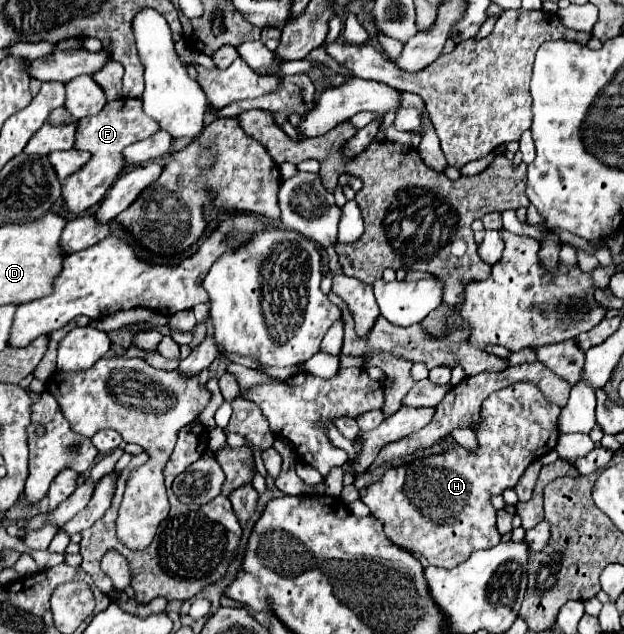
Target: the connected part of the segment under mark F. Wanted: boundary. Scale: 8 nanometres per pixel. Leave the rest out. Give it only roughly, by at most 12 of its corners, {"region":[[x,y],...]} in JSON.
{"region":[[119,98],[77,122],[91,160],[63,184],[79,214],[125,170],[123,150],[159,130],[139,98]]}

